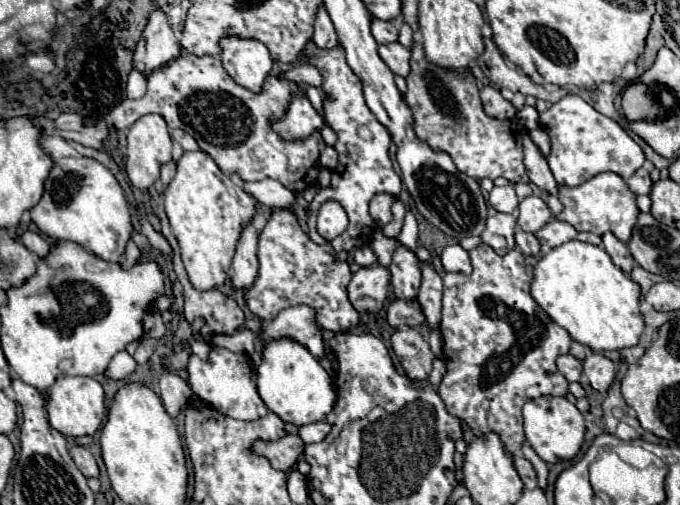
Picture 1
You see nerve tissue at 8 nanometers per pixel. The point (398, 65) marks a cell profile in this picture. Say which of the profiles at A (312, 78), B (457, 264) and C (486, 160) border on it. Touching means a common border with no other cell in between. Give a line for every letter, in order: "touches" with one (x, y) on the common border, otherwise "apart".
A: apart
B: apart
C: touches (409, 63)

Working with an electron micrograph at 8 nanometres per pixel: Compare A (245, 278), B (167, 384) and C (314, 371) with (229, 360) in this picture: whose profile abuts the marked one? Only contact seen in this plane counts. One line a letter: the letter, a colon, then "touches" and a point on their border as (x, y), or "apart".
A: apart
B: touches (190, 389)
C: touches (258, 393)

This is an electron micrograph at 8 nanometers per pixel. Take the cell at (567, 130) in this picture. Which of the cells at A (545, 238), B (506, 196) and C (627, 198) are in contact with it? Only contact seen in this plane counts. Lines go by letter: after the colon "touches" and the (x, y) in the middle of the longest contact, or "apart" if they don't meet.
A: apart
B: apart
C: touches (592, 177)

